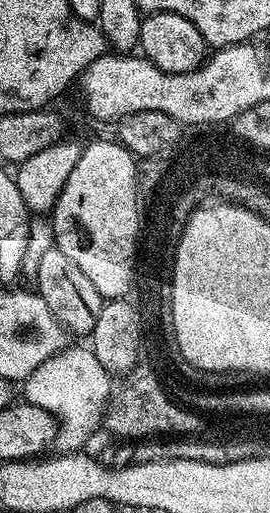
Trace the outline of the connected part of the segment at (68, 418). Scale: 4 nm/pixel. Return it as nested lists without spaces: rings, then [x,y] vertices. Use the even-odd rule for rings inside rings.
[[[70,347],[58,351],[44,360],[32,374],[24,380],[24,385],[34,387],[34,403],[57,420],[57,442],[62,442],[61,450],[74,453],[86,443],[86,438],[104,423],[106,408],[112,398],[110,391],[111,372],[96,361],[93,350],[86,347]],[[46,383],[46,387],[38,387]]]

